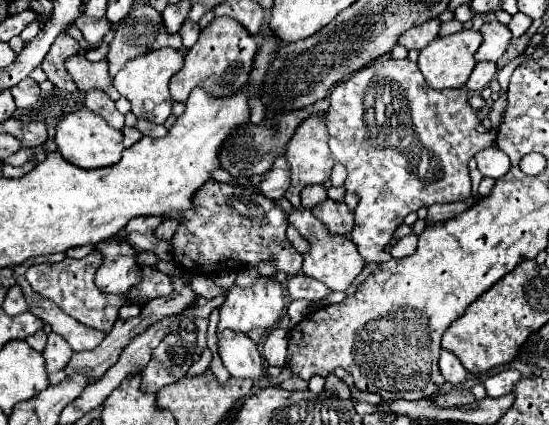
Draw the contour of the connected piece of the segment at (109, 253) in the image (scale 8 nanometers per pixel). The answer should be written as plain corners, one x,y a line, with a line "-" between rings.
111,239
95,245
95,251
101,253
103,263
95,273
95,285
105,293
127,295
131,287
139,285
143,279
143,269
137,263
137,251
129,245
127,239

